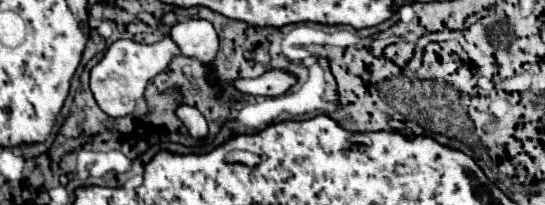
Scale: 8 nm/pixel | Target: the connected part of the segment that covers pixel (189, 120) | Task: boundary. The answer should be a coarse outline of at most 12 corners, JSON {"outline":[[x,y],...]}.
{"outline":[[179,104],[177,118],[193,138],[207,134],[205,118],[193,106]]}

